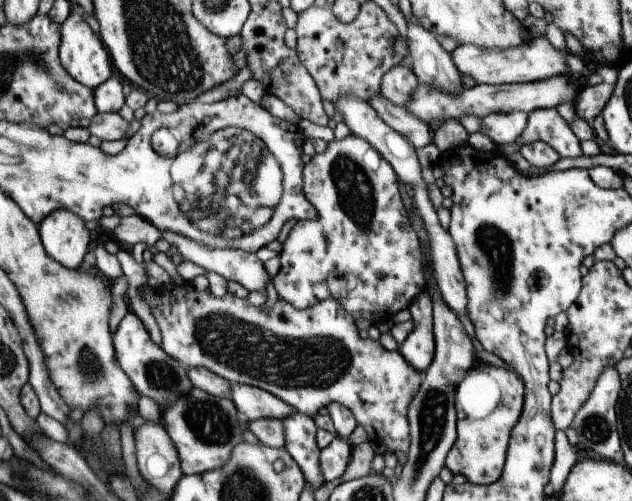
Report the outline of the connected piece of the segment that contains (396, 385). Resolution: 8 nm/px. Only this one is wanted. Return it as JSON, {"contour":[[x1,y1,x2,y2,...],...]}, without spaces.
{"contour":[[188,283,180,290,165,286,156,289,155,291,151,289,146,294,141,294,139,291,138,293,147,303,153,317,155,318,161,336,161,349,165,354,172,357,175,361,178,361,187,369,204,367,215,373,215,375,229,380,231,383,245,384,264,389,275,397,278,397,281,401,288,403,295,412,299,412,300,414,309,417,310,415,317,414,317,411,319,411,321,407,326,407,329,402,340,403,353,413,356,422,366,431,366,435,373,445,381,444,385,447,385,451,391,451,392,453,394,453,394,451,403,451,403,453,407,453,408,445,410,444,408,419,406,416,407,406,421,383,423,372,414,370,409,366,405,359,403,359,399,350,385,350,385,348,379,344,379,340,373,341,370,338,359,338,359,335,357,334,358,329,355,328,354,319,349,314,345,313,345,310,336,302,336,300,323,300,316,303,314,306,298,310,290,303,287,303,285,300,281,300,278,297,269,313,266,314,261,310,263,305,258,308,253,307,247,302,246,298,236,298,229,292,222,297,214,297,210,294,209,289,198,291,197,289,192,288]]}

